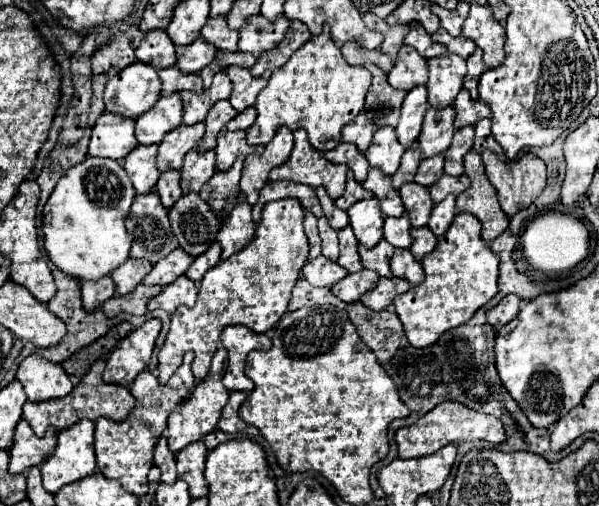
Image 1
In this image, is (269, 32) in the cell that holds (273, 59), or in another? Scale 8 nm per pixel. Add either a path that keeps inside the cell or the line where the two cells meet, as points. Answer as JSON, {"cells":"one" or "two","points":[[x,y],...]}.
{"cells":"two","points":[[257,58],[263,52],[272,50],[274,49],[274,47],[277,47],[285,39],[285,34],[290,33]]}

